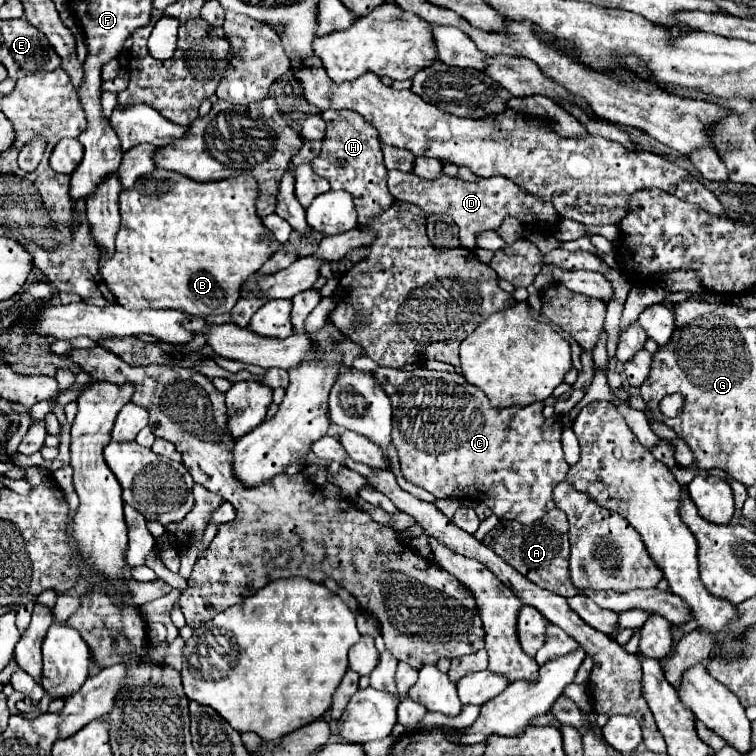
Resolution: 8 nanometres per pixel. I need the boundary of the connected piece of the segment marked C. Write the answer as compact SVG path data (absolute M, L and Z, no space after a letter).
M376 367L372 377L392 401L392 443L398 451L400 469L406 481L430 491L436 499L458 497L484 501L498 519L514 519L524 525L542 519L554 507L552 489L564 479L568 463L560 445L562 421L560 417L544 419L542 403L526 407L492 407L490 399L460 373L430 371L426 367L416 367L412 371Z

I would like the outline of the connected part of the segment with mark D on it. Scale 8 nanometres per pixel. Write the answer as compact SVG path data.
M398 169L388 171L388 189L396 201L406 201L420 207L424 217L430 215L450 215L460 229L460 245L466 249L476 247L476 237L482 231L498 229L506 217L516 217L522 225L536 227L556 227L560 215L544 197L536 197L522 187L518 187L508 177L482 177L474 183L460 177L450 177L442 173L438 179L422 179L416 173L400 173Z

